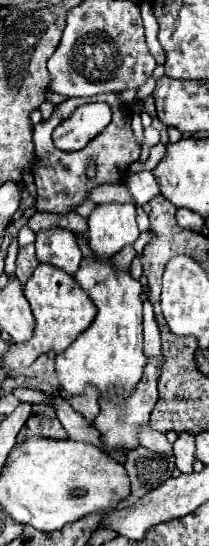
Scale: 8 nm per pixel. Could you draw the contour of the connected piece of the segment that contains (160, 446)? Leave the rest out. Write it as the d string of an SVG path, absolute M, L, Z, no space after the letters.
M149 425L139 429L139 443L143 447L151 449L153 453L171 453L173 451L173 445L165 439L165 435L155 431L155 429L151 429Z

